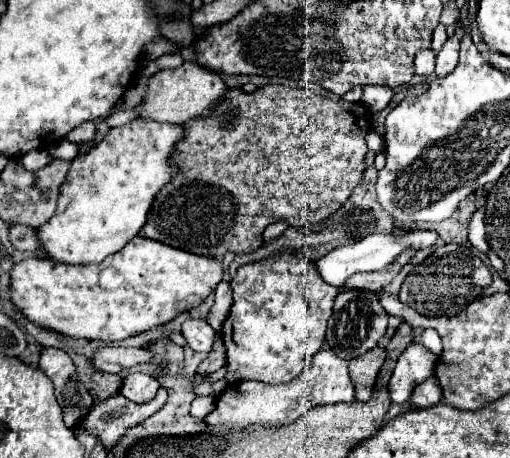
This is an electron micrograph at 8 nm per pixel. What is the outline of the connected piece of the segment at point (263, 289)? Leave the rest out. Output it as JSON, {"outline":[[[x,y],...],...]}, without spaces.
{"outline":[[[283,250],[267,262],[245,264],[231,280],[233,306],[223,322],[221,338],[227,348],[227,384],[255,380],[283,384],[295,380],[325,344],[327,320],[337,290],[323,284],[297,250]]]}

